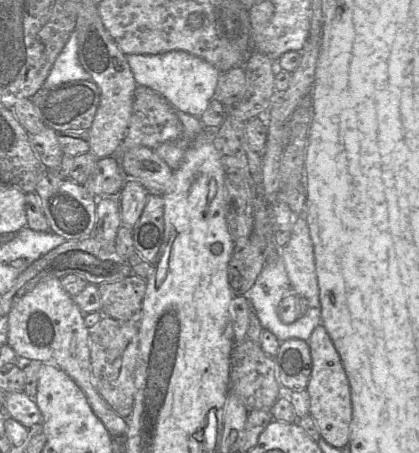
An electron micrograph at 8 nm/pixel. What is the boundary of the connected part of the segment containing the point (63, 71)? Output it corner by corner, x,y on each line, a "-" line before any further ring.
73,31
45,79
44,88
51,88
70,81
92,80
91,76
80,65
77,45
77,34

